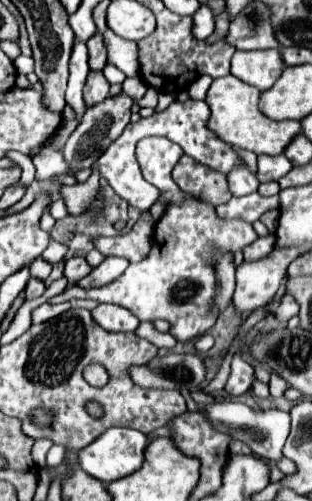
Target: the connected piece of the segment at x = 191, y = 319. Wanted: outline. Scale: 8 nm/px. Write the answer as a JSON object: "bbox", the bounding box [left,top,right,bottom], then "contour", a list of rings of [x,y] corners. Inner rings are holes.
{"bbox":[49,138,257,342],"contour":[[[147,138],[137,144],[137,160],[147,182],[161,190],[157,202],[165,206],[163,216],[155,222],[151,252],[101,288],[81,288],[73,284],[65,292],[49,298],[49,304],[69,302],[71,298],[91,298],[97,302],[117,304],[127,308],[140,321],[167,320],[171,324],[171,334],[181,342],[191,342],[205,334],[221,314],[213,308],[217,296],[217,276],[215,276],[215,256],[241,252],[247,244],[257,240],[257,232],[245,220],[223,220],[217,216],[215,206],[193,198],[183,192],[171,178],[171,170],[181,158],[181,148],[167,138]]]}

